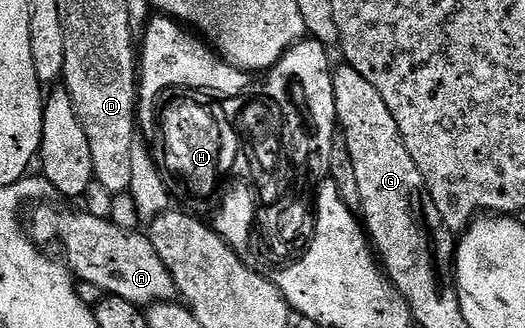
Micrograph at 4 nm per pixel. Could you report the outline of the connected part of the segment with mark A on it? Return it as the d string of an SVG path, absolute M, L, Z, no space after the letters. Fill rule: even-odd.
M37 203L29 216L27 213L26 231L37 246L48 246L44 244L57 240L64 251L68 270L77 281L98 286L107 295L126 298L126 302L141 306L166 304L177 299L174 278L143 231L120 229L110 219L91 216L88 212L59 212L44 203Z

